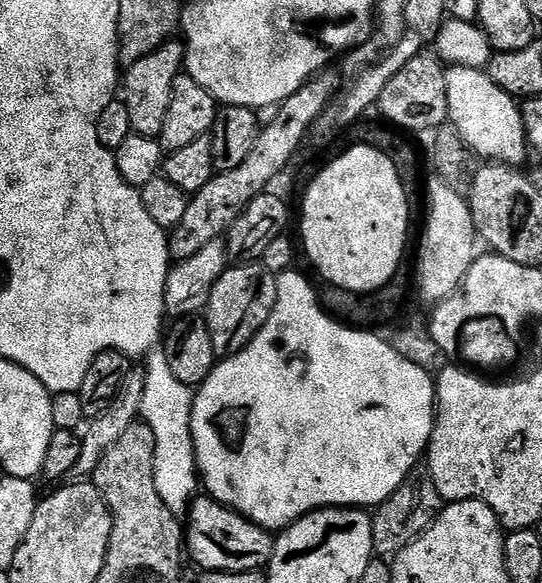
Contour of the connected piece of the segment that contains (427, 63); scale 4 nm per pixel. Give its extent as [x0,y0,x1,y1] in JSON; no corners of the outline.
[377,54,449,134]

